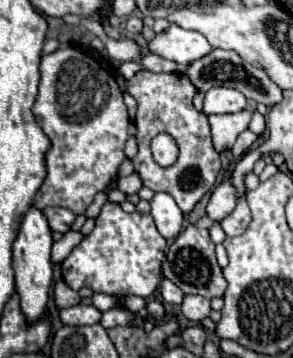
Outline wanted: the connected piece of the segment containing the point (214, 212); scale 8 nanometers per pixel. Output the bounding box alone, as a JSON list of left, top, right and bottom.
[206,181,236,221]

